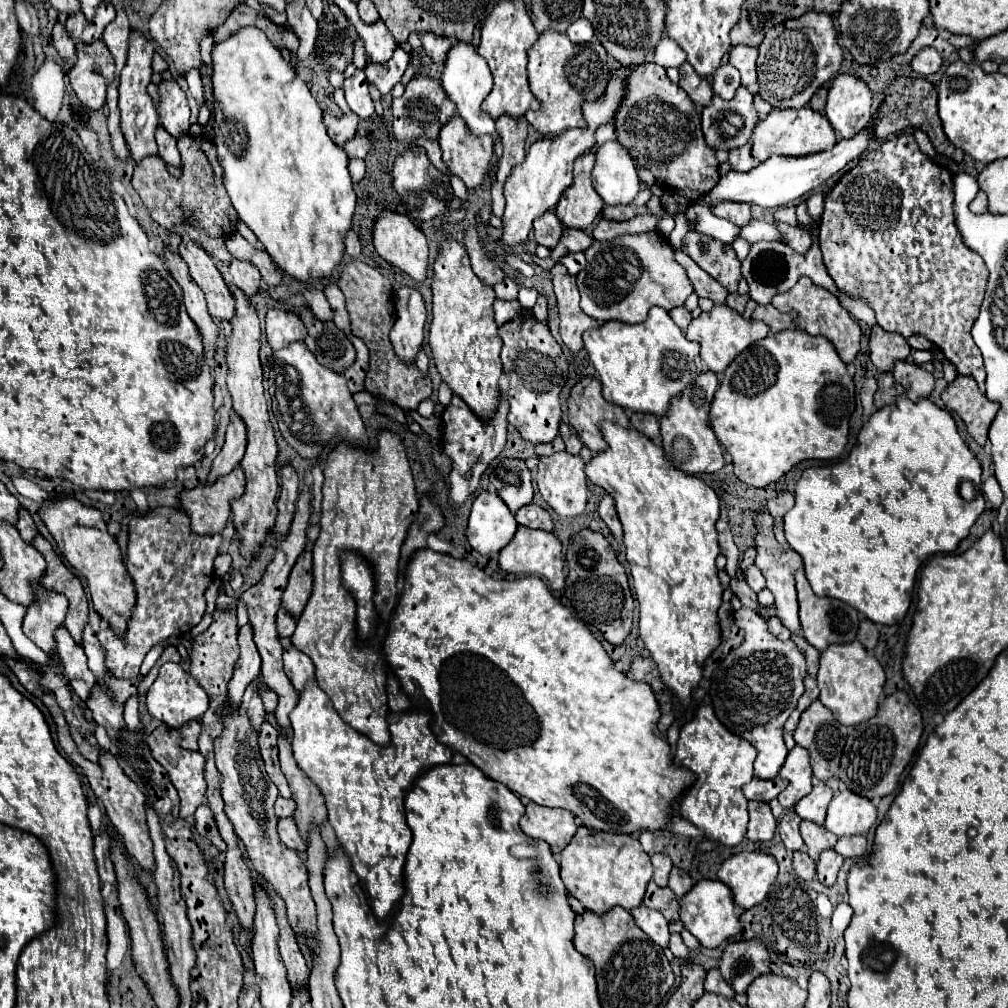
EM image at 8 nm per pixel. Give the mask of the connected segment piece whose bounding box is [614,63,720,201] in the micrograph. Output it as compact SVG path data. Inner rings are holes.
M640 63L630 71L626 101L622 101L622 109L618 111L614 125L618 141L630 157L638 165L650 169L656 179L662 179L670 191L694 201L694 197L702 197L706 189L712 189L718 183L720 163L714 149L710 149L704 141L700 115L684 89L678 83L672 83L666 77L666 69L658 63Z

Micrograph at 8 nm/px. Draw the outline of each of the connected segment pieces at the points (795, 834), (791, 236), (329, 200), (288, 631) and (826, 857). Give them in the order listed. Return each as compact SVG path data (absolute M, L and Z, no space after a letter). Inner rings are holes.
M788 811L780 823L778 823L778 833L788 851L802 851L802 837L800 837L800 817L794 811Z
M777 222L776 226L779 232L784 235L786 243L788 243L794 251L798 251L798 253L806 253L806 251L810 249L810 245L812 245L812 237L804 227L791 226L781 222Z
M242 27L226 41L214 43L212 49L212 89L214 89L214 109L212 109L212 129L214 129L214 147L218 153L218 161L224 171L224 187L232 199L232 205L238 213L238 217L254 231L258 241L264 245L264 249L270 253L270 257L276 261L276 265L290 273L294 279L300 279L304 283L314 283L320 277L332 275L334 267L340 263L344 255L344 235L352 225L352 215L356 207L356 193L352 189L352 179L348 173L348 155L342 147L338 147L328 135L326 127L322 123L322 109L318 101L312 97L306 83L296 75L296 69L290 65L288 59L282 57L282 53L270 43L264 31L258 27Z
M284 607L278 609L278 617L276 617L276 625L278 625L278 633L280 637L290 637L296 629L296 617L286 613Z
M832 849L824 851L820 855L820 859L816 861L816 877L818 877L818 881L822 885L834 885L840 867L842 867L842 857Z

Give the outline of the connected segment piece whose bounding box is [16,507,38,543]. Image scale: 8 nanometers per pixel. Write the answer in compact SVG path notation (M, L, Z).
M18 507L18 523L16 523L16 529L18 529L18 533L30 543L32 541L32 537L36 537L36 525L34 525L34 521L32 521L32 517L30 517L30 513L24 509L24 507Z

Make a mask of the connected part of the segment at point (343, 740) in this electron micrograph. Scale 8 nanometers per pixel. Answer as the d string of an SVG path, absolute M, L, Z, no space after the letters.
M314 679L306 681L298 705L290 713L294 757L300 769L320 787L330 825L342 849L350 855L356 875L366 885L378 919L384 919L404 895L402 869L412 843L412 831L404 817L404 795L422 771L450 763L452 759L452 751L438 743L432 733L430 715L426 711L390 711L386 721L396 723L396 735L392 735L390 745L378 747L340 719L332 701Z

